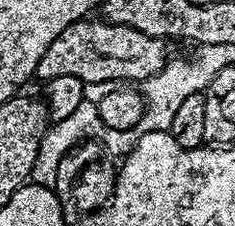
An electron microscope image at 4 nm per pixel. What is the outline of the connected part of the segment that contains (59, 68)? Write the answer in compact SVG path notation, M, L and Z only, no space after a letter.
M82 20L63 28L47 52L39 56L36 77L42 83L55 80L55 76L75 76L83 83L107 82L121 84L124 78L130 78L133 84L144 83L146 78L158 74L165 67L166 43L160 38L152 38L135 28L116 26L114 22Z

